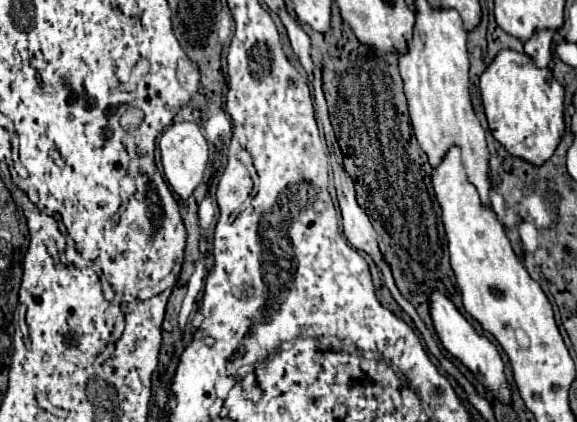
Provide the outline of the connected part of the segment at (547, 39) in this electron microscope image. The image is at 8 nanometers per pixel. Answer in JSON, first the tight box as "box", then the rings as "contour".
{"box":[525,31,553,69],"contour":[[[537,31],[531,39],[525,41],[525,53],[539,65],[541,69],[549,67],[553,59],[553,45],[551,45],[553,31]]]}

